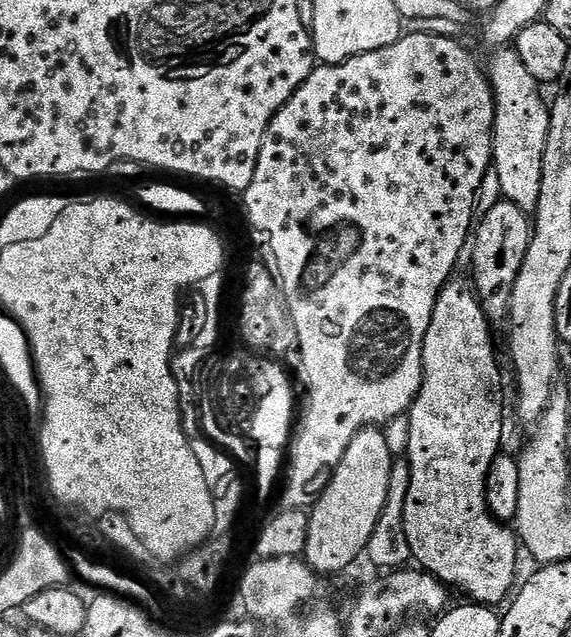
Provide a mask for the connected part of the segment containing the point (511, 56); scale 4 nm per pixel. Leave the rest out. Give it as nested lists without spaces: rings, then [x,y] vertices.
[[[499,49],[492,55],[495,56],[491,64],[485,67],[491,80],[491,91],[495,94],[491,162],[498,174],[502,198],[522,211],[531,213],[541,197],[545,145],[551,120],[549,103],[539,96],[540,83],[533,73],[529,73],[529,69],[525,69],[525,64],[515,50]]]

